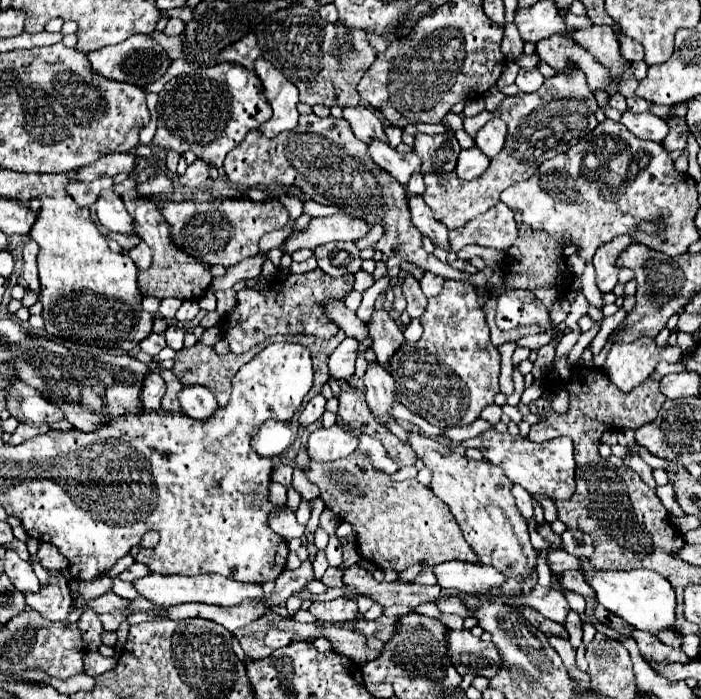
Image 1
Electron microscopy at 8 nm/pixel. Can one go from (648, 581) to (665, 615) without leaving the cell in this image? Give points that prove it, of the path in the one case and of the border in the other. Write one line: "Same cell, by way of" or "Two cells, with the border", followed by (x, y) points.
Same cell, by way of (658, 598)

